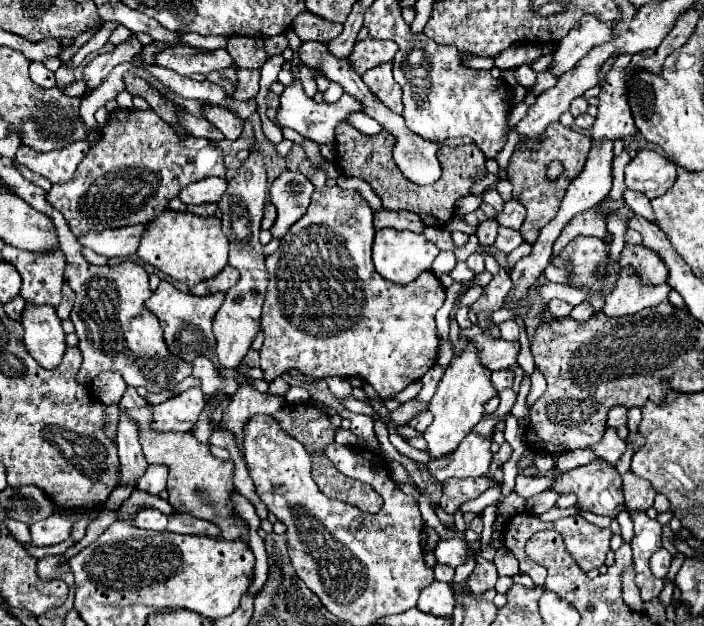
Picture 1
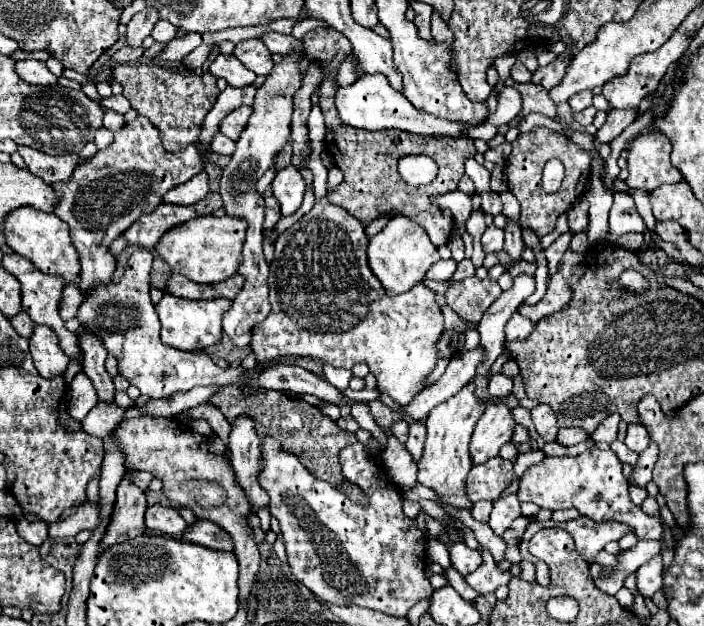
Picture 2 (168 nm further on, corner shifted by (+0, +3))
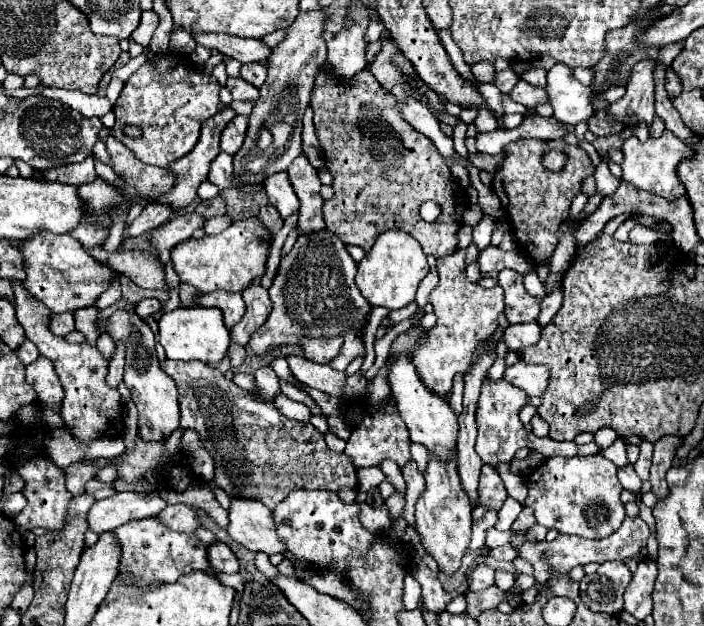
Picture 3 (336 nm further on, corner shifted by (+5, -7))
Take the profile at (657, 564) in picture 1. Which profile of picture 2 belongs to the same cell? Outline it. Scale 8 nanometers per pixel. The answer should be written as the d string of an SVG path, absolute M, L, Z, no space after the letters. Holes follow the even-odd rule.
M654 556L636 570L636 588L642 598L652 598L662 588L662 556Z

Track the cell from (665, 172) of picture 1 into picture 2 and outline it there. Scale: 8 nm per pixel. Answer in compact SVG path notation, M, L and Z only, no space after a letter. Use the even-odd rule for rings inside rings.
M656 128L636 136L628 148L628 186L652 192L662 184L680 182L682 174L672 166L670 152L670 140Z

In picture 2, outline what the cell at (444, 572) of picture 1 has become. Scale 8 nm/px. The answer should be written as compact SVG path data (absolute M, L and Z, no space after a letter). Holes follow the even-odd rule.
M434 542L434 544L428 546L428 556L430 556L430 560L438 562L442 568L448 568L448 564L450 564L448 550L446 550L446 546L440 544L440 542Z

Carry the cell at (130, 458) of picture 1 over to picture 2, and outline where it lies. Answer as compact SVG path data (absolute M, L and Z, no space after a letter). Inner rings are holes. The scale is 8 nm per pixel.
M124 478L118 486L118 498L112 510L112 522L108 522L108 534L100 542L100 554L114 544L128 542L138 534L144 534L144 512L146 512L146 494Z

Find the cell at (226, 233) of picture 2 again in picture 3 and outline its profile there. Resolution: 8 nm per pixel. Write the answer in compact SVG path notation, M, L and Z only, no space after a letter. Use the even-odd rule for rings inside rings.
M253 216L231 224L221 234L189 238L177 244L171 250L171 262L181 282L193 286L199 292L213 292L213 290L241 292L257 276L263 276L271 238L273 236L265 228L261 228L259 220Z

